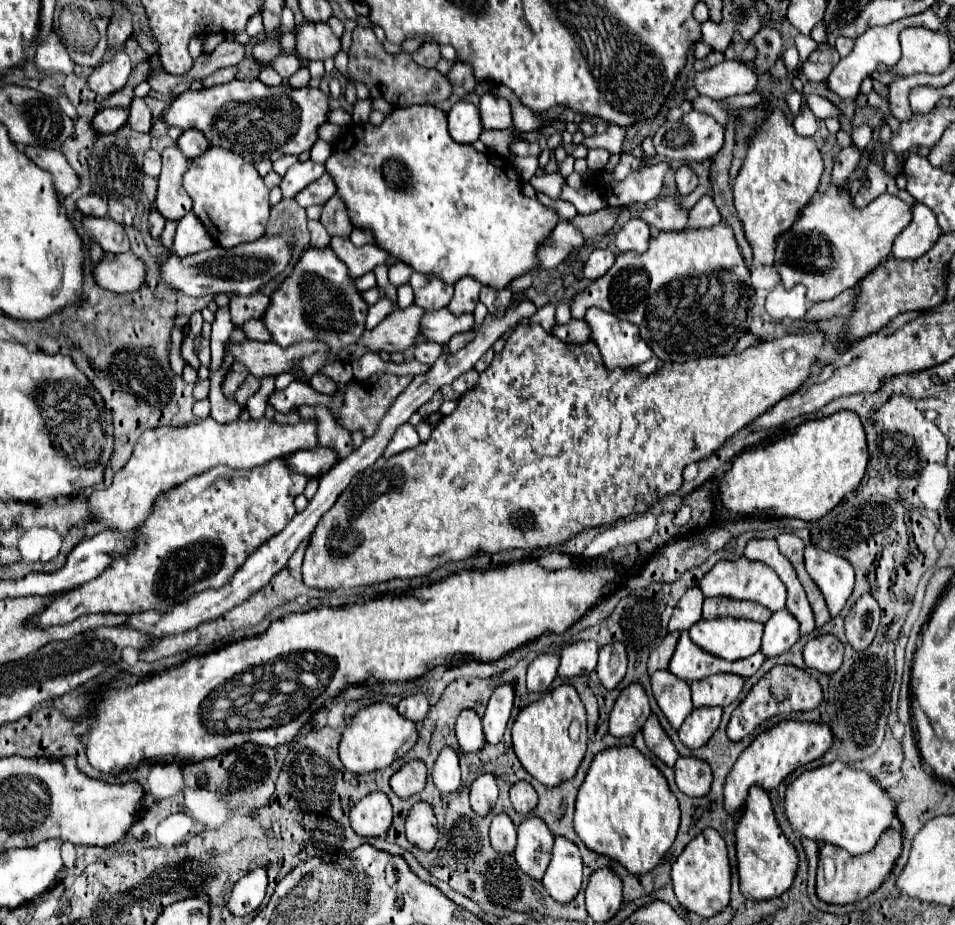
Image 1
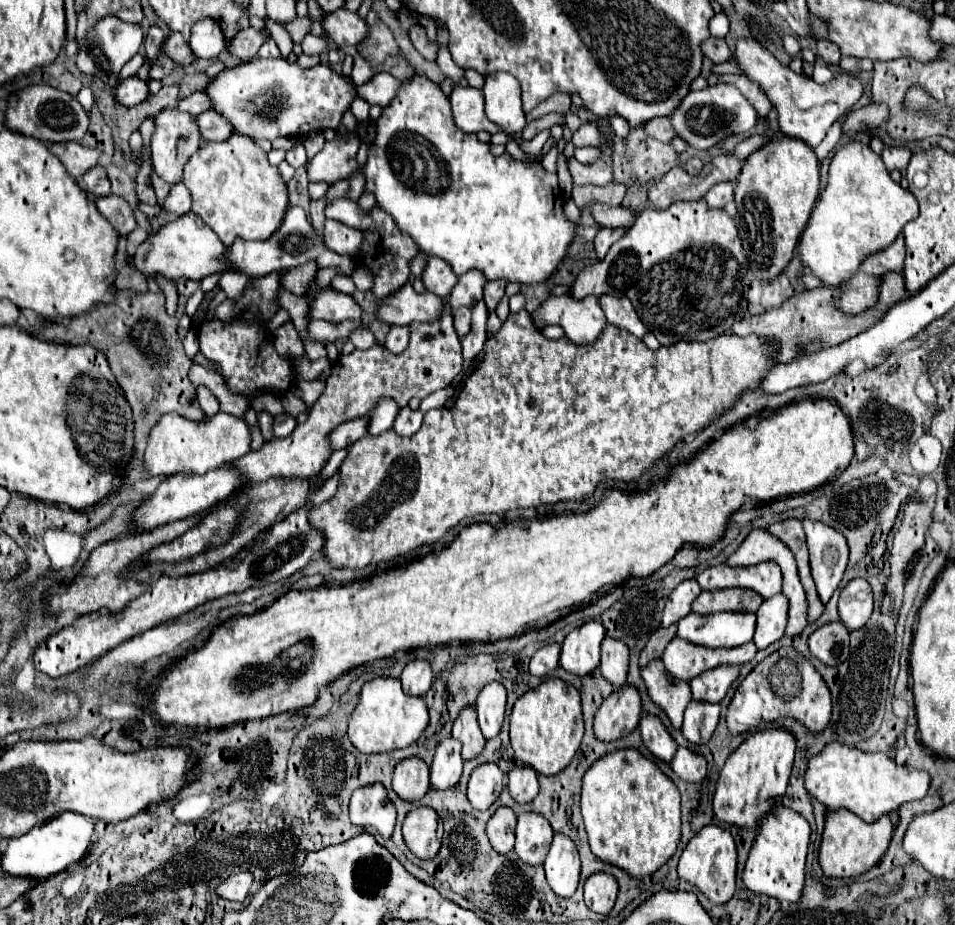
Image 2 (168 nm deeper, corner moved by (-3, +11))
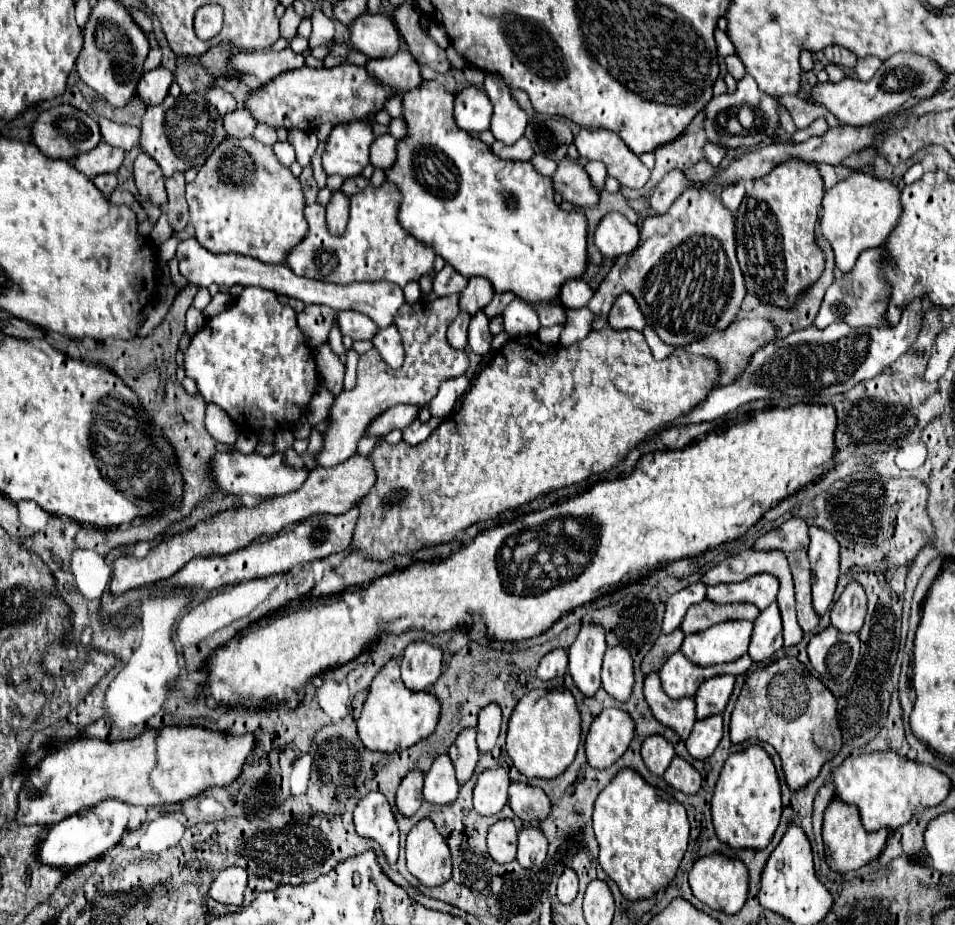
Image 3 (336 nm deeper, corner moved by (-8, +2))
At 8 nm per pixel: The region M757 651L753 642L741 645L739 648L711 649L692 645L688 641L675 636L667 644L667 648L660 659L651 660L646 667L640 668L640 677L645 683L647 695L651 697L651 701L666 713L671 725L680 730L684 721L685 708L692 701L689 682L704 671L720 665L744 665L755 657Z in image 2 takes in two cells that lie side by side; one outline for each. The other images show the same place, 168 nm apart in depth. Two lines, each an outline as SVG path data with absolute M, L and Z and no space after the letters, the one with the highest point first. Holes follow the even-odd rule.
M674 637L661 656L666 671L675 680L691 682L693 678L720 665L744 665L757 653L753 642L732 649L703 648Z
M661 658L651 660L646 667L640 668L640 677L643 683L645 683L647 695L651 697L651 701L666 713L671 725L673 725L675 729L680 730L684 721L685 708L687 708L687 705L692 701L689 682L675 680L675 678L671 677L668 671L665 670Z

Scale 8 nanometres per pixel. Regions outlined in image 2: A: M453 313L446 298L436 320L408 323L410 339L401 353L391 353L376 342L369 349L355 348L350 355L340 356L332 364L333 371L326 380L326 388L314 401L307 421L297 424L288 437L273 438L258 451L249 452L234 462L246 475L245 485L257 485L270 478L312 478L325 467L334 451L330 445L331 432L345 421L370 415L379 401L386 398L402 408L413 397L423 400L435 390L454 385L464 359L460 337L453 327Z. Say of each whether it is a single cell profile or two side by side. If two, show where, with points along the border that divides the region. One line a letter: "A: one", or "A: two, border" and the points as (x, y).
A: one

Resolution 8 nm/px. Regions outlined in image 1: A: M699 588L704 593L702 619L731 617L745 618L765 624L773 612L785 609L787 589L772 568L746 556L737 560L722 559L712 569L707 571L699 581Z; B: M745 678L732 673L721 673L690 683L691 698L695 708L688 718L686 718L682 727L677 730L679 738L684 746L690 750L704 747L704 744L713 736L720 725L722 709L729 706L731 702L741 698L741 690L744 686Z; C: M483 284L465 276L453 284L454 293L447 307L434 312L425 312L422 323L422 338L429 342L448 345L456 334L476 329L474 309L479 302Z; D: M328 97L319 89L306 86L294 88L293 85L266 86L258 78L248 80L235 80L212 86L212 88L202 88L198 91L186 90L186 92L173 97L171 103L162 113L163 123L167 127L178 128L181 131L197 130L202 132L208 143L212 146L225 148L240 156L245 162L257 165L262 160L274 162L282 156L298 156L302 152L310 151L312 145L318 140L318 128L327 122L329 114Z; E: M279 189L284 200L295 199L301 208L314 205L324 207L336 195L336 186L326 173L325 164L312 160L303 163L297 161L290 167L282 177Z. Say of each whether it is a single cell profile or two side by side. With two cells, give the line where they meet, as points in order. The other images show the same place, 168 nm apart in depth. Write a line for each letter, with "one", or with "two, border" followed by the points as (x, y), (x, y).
A: two, border (705, 597), (719, 595), (747, 599), (764, 605), (772, 612)
B: two, border (695, 708), (706, 705), (715, 705), (722, 708)
C: two, border (447, 307), (449, 311), (456, 315), (467, 312), (472, 313)
D: one
E: two, border (325, 173), (306, 185), (295, 198)

